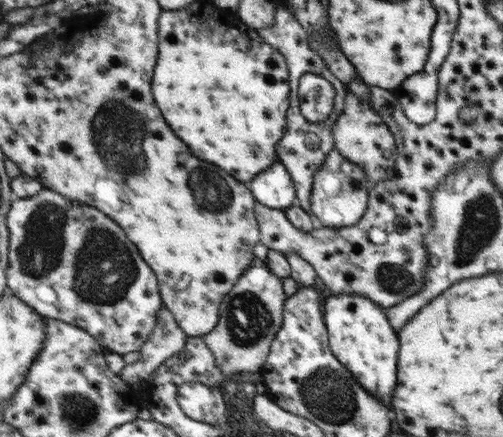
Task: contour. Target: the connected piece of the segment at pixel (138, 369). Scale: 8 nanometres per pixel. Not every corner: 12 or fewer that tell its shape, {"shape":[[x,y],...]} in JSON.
{"shape":[[166,307],[119,376],[133,386],[167,358],[184,350],[189,336]]}

